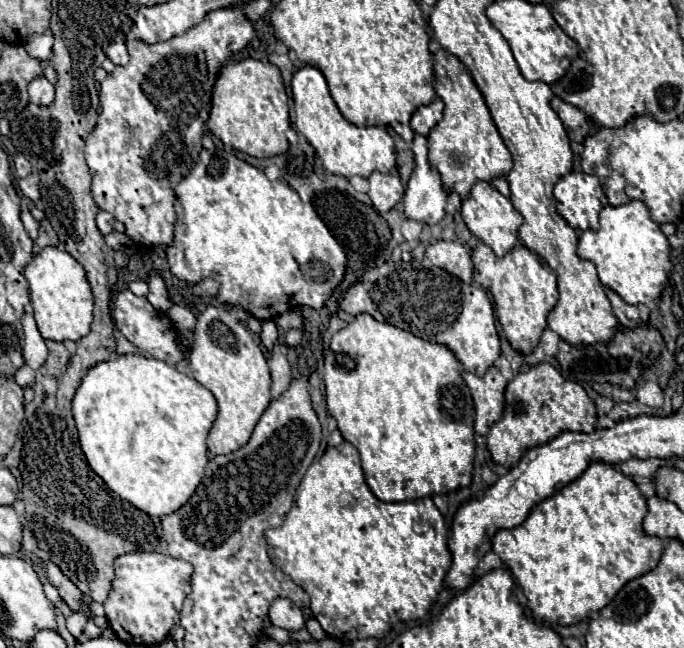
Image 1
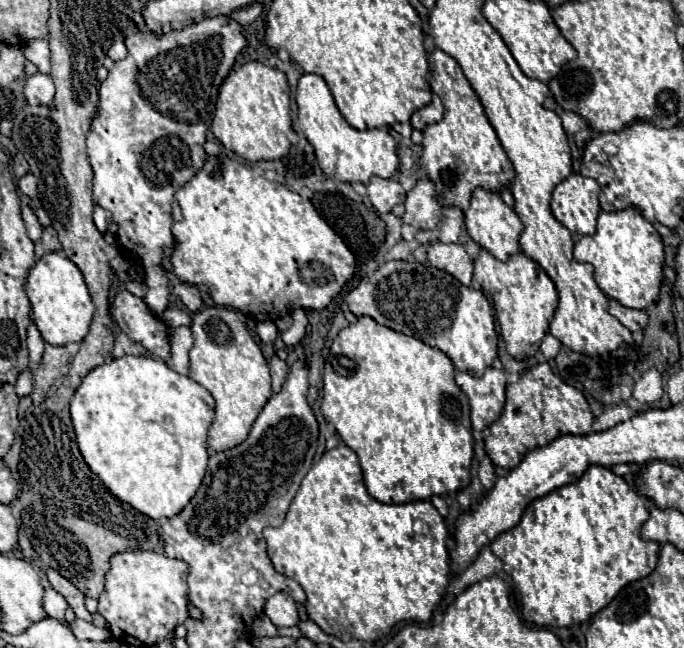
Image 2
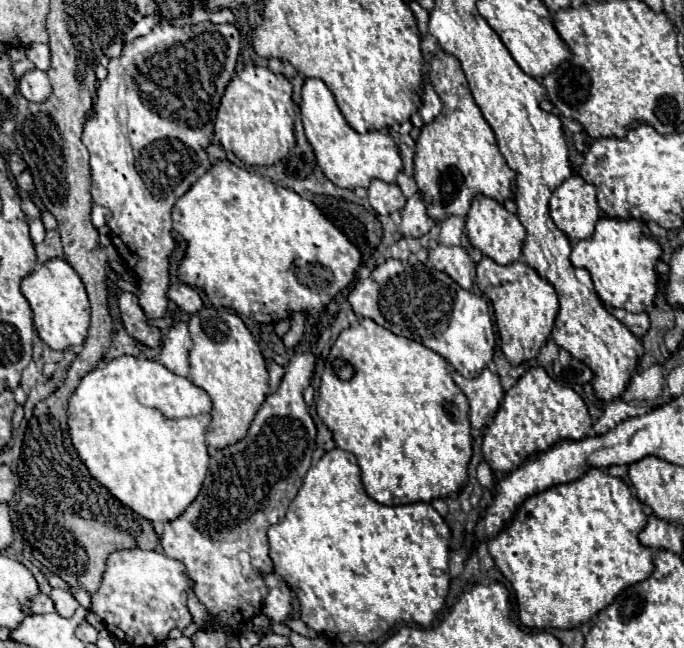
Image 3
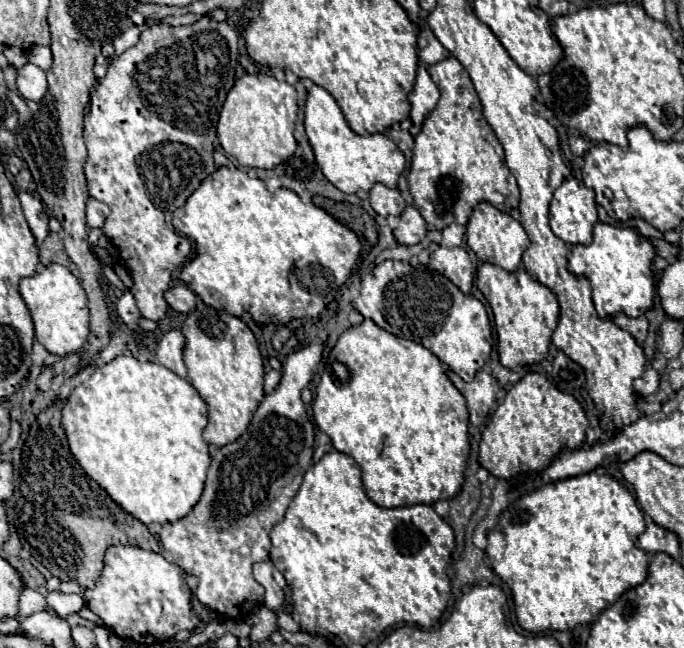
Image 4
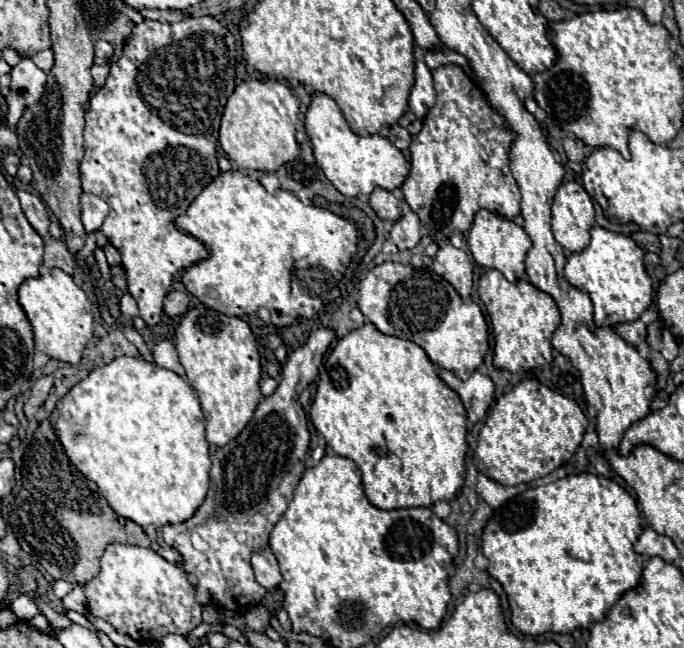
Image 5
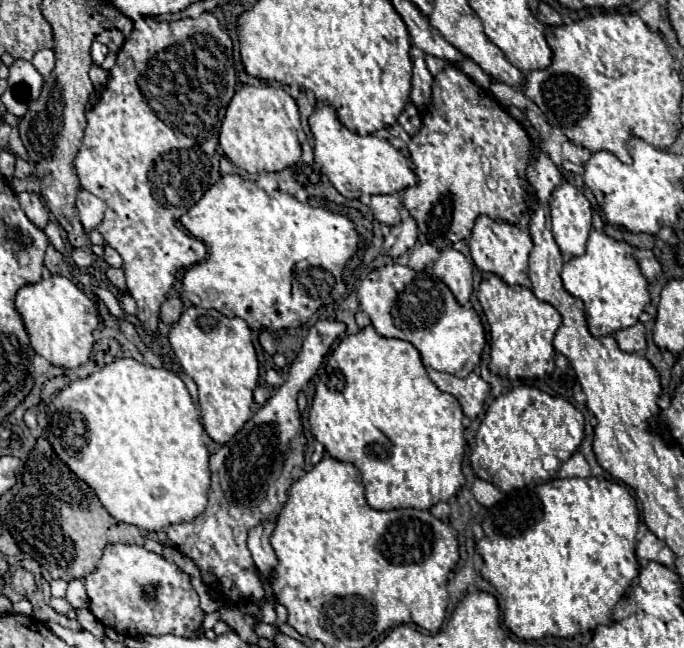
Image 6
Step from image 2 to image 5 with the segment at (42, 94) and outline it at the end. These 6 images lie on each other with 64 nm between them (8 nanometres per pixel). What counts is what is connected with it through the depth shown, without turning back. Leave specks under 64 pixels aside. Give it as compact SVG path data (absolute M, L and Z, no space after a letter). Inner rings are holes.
M22 58L12 68L10 76L12 76L12 84L10 84L10 94L6 96L6 104L12 98L22 98L26 102L26 108L38 102L38 98L44 92L46 74L30 58Z

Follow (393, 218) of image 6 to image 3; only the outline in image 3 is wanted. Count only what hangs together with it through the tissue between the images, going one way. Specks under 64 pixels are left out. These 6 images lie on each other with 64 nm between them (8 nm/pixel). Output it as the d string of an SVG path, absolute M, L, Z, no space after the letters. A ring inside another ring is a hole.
M374 180L370 184L368 200L370 200L370 206L382 216L402 210L406 204L406 198L402 196L400 188L396 184L386 184L382 180Z

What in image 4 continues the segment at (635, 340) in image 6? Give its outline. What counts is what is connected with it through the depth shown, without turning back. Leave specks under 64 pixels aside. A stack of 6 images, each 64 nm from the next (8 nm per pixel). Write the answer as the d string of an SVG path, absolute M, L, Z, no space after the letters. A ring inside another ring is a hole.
M616 316L614 324L618 328L622 328L622 330L630 332L638 344L644 344L646 334L648 334L648 320L646 320L646 316L640 316L636 320L628 320L626 316Z

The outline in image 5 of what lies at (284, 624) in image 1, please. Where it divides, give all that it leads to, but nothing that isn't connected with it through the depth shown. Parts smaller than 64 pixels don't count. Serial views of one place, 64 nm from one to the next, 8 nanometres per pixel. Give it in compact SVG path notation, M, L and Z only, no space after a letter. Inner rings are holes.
M264 546L256 552L252 552L252 568L254 568L254 574L256 574L256 580L266 588L266 590L272 590L280 584L282 576L280 576L280 570L278 570L278 560L276 556L272 554L270 546Z

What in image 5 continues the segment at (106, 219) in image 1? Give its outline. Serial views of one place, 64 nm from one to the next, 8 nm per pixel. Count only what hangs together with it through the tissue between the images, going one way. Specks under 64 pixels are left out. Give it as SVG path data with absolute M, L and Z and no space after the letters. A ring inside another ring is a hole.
M84 192L80 196L80 206L82 206L82 224L84 224L86 232L88 234L90 232L96 232L102 226L104 218L106 218L106 214L110 210L108 204L102 198Z

